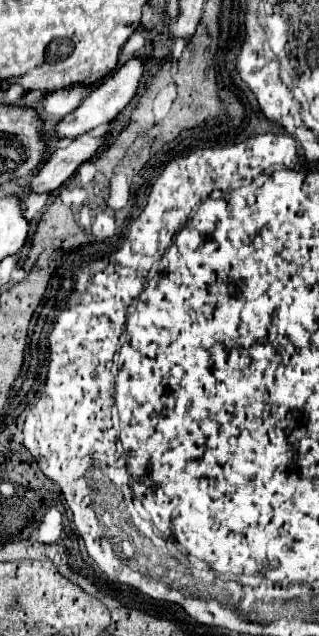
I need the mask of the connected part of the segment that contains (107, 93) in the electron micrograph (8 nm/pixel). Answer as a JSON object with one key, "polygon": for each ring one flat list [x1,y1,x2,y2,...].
{"polygon":[[130,58,120,70,116,70,116,72,110,74,104,82,100,82,98,88,94,88,94,90,90,92,90,96,88,96,74,112,70,112,68,116,64,116,64,120,54,126,52,134,54,134,56,138,60,138,60,140,64,140,64,138,76,138,76,136,86,134,86,132,90,132,90,130,94,130,94,128,98,128,98,126,102,126,102,124,112,122,112,120,116,118,116,114,118,114,118,112,132,100,132,96,136,94,140,82,142,82,142,78,144,78,144,66,146,66,146,60,144,60,144,58]]}

